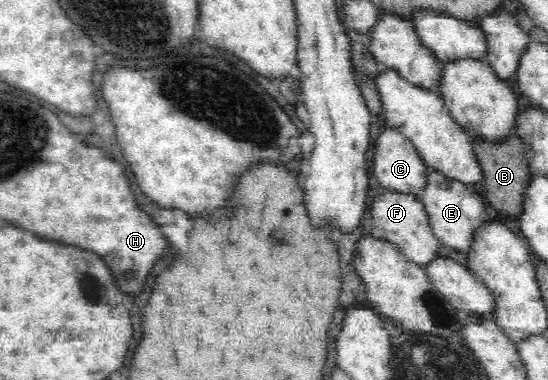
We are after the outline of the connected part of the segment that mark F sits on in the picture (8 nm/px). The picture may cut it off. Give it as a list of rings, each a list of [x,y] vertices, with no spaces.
[[[383,189],[382,193],[374,195],[370,203],[370,215],[378,236],[395,244],[406,259],[424,267],[433,257],[438,256],[440,243],[430,230],[426,211],[416,194]]]

